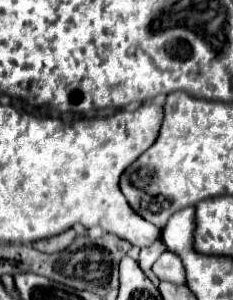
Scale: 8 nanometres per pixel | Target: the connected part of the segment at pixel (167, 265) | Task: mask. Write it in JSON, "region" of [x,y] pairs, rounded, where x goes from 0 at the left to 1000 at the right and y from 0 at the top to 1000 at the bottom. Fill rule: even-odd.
{"region":[[[704,837],[678,870],[652,883],[652,903],[670,910],[678,930],[695,937],[738,937],[738,943],[798,943],[798,917],[790,917],[790,890],[781,870],[764,863],[764,850],[747,850],[738,837]]]}

